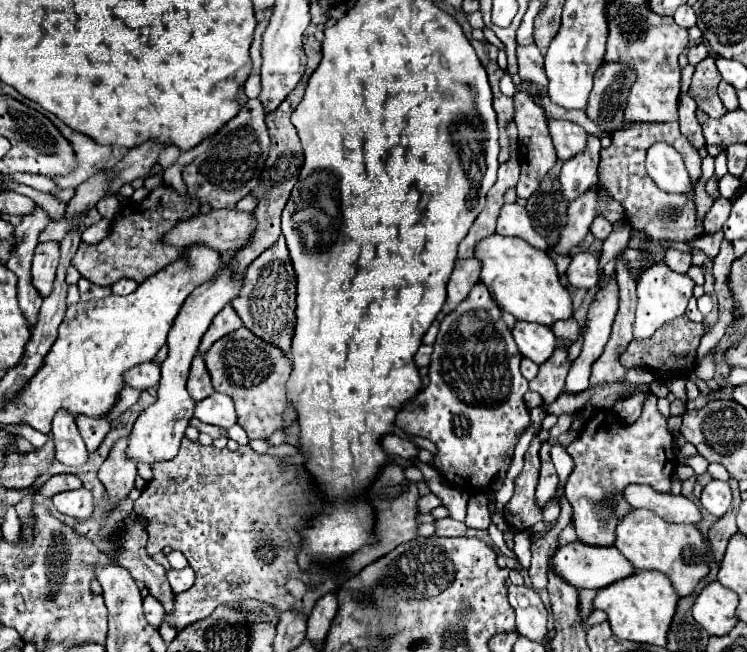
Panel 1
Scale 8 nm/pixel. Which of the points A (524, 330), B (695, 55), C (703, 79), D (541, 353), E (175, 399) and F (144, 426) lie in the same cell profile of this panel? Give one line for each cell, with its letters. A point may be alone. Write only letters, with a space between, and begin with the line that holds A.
A D
B
C
E F

